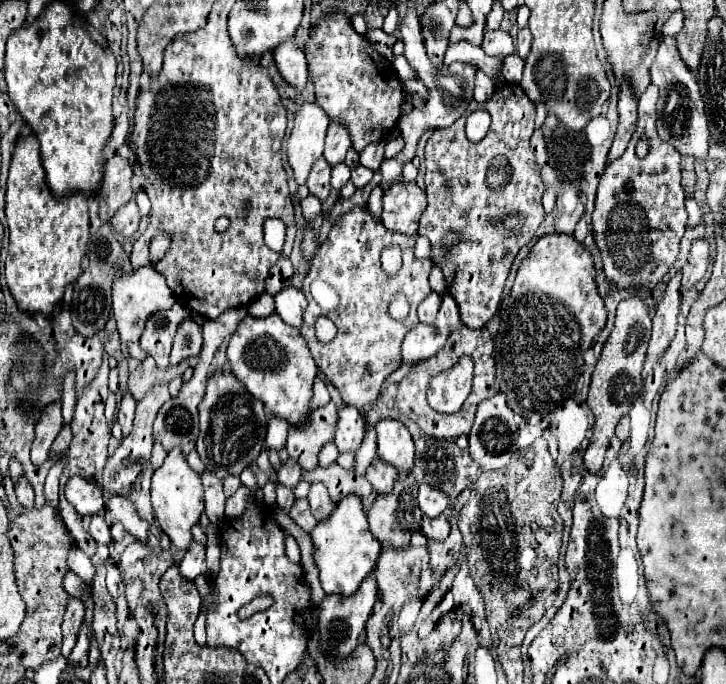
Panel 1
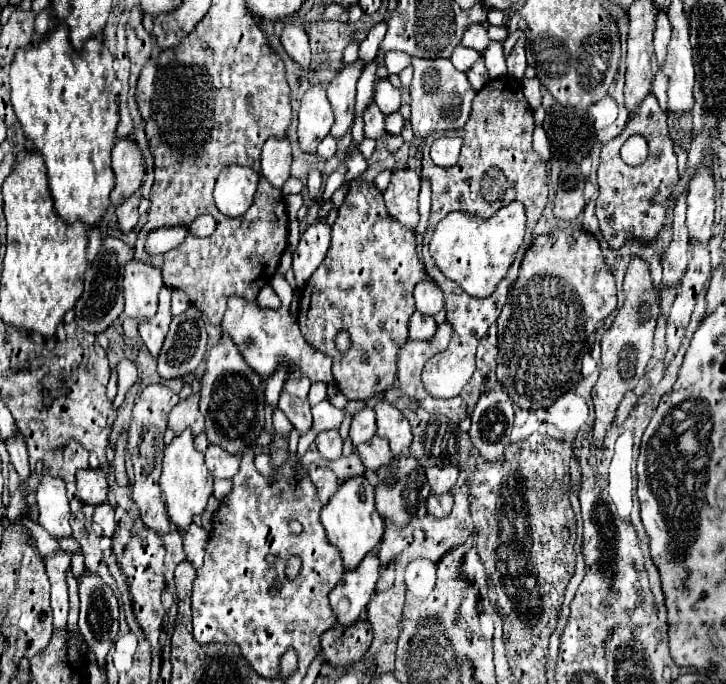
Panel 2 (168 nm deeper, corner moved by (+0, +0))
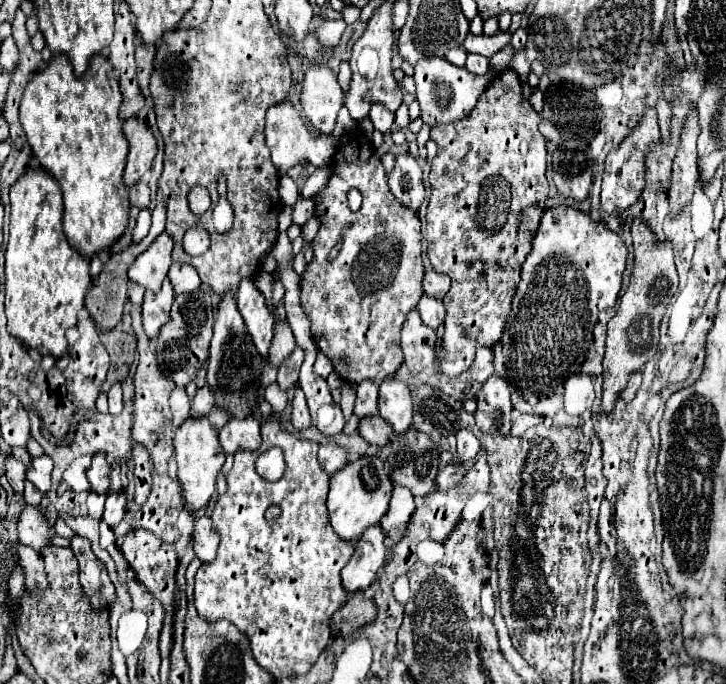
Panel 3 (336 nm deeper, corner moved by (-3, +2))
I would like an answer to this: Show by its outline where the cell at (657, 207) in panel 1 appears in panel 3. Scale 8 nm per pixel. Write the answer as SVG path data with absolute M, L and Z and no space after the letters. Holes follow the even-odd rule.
M647 109L645 117L637 125L637 129L625 137L625 141L607 155L605 161L605 175L603 175L603 189L601 189L601 205L605 213L621 215L627 207L639 201L639 195L645 187L645 155L659 143L659 125L655 109Z

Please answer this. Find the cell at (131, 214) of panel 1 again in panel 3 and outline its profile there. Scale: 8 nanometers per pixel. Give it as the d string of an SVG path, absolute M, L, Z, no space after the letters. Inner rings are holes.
M145 181L135 183L129 189L129 199L131 199L131 205L135 205L139 209L145 209L149 205L149 185Z

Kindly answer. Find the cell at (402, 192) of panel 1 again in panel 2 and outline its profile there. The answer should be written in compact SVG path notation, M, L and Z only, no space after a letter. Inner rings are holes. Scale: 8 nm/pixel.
M412 169L392 173L392 181L384 193L384 203L386 211L396 223L410 229L418 225L418 193L420 181Z

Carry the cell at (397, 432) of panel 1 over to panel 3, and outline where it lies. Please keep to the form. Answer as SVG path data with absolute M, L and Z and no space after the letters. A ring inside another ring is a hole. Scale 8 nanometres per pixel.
M387 379L379 385L379 415L393 427L397 435L411 427L413 403L411 393L403 381Z

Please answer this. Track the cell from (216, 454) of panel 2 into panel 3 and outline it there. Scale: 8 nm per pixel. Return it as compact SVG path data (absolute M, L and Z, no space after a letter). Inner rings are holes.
M247 415L243 419L229 419L221 429L221 447L225 449L225 455L235 455L243 449L257 449L261 445L259 435L261 419L255 415Z

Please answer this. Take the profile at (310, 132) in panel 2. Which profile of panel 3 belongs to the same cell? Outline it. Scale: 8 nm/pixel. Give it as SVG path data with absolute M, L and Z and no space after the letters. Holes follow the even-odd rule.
M325 65L305 73L301 107L315 131L329 135L335 127L337 113L343 107L343 91L337 83L337 73Z

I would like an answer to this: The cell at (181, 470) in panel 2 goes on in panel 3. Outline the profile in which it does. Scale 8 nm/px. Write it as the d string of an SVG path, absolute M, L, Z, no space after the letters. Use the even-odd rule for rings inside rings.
M189 417L185 419L173 437L175 443L175 453L177 453L177 463L179 463L179 483L183 487L183 497L187 501L187 509L197 511L205 507L215 493L215 483L217 475L225 463L225 453L223 447L219 445L219 431L209 423L209 417Z

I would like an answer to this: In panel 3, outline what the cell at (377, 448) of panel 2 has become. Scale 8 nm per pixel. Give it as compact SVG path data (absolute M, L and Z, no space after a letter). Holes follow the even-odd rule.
M371 415L371 417L361 419L361 423L359 423L359 435L367 443L383 447L383 445L389 443L389 439L393 435L393 429L391 429L391 425L387 425L387 421L383 421L383 417Z

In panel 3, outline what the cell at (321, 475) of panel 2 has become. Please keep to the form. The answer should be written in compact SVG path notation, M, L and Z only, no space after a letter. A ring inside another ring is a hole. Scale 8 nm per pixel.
M327 443L327 445L321 445L319 447L319 463L321 467L333 475L337 469L341 469L345 463L347 463L347 457L345 457L345 449L335 445L335 443Z

